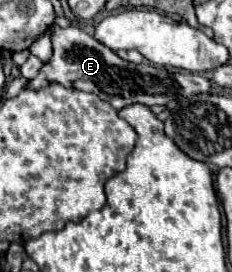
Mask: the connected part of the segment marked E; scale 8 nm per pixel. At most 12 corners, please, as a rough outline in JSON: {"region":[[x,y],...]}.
{"region":[[76,25],[30,89],[58,81],[114,109],[210,91],[200,73],[128,63]]}

